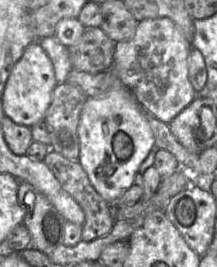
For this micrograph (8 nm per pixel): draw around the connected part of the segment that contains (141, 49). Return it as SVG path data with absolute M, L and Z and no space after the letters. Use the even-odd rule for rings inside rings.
M146 18L138 21L131 39L116 42L112 72L149 115L169 124L197 96L188 78L191 48L191 44L170 18Z

